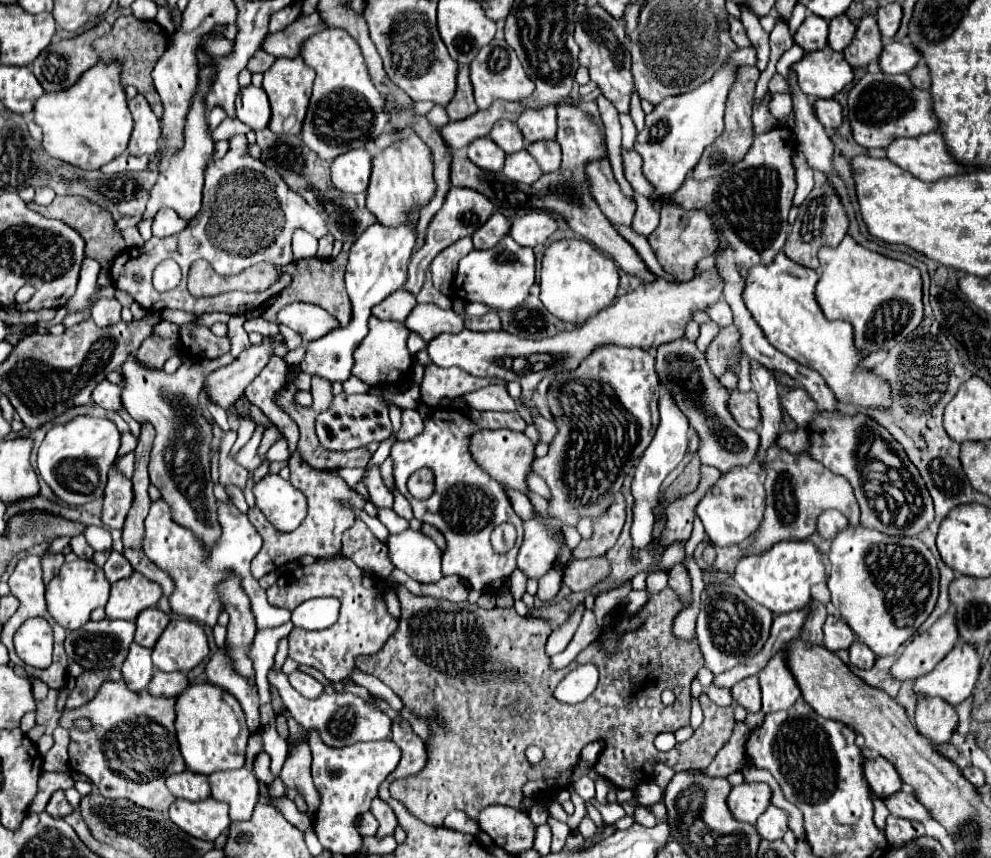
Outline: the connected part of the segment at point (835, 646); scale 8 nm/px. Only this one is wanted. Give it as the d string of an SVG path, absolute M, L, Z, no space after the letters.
M828 615L826 623L824 623L824 645L828 651L840 651L840 649L848 649L854 641L854 633L852 629L840 619L840 617L832 617Z

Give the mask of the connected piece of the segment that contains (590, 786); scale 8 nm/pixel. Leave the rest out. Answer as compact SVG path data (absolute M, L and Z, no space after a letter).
M587 776L581 777L578 781L574 782L572 787L584 801L595 797L595 783Z

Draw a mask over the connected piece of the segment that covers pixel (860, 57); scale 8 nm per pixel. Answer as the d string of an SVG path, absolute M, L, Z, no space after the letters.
M866 13L856 23L854 41L842 51L846 61L854 67L866 67L872 61L878 61L878 53L882 51L882 35L872 13Z

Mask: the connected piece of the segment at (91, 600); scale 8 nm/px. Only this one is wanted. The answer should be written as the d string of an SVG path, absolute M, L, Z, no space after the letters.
M76 559L74 563L64 563L60 573L46 585L46 603L48 613L54 617L58 625L64 629L80 629L90 621L90 613L108 603L110 583L104 577L104 571L96 567L92 561Z

